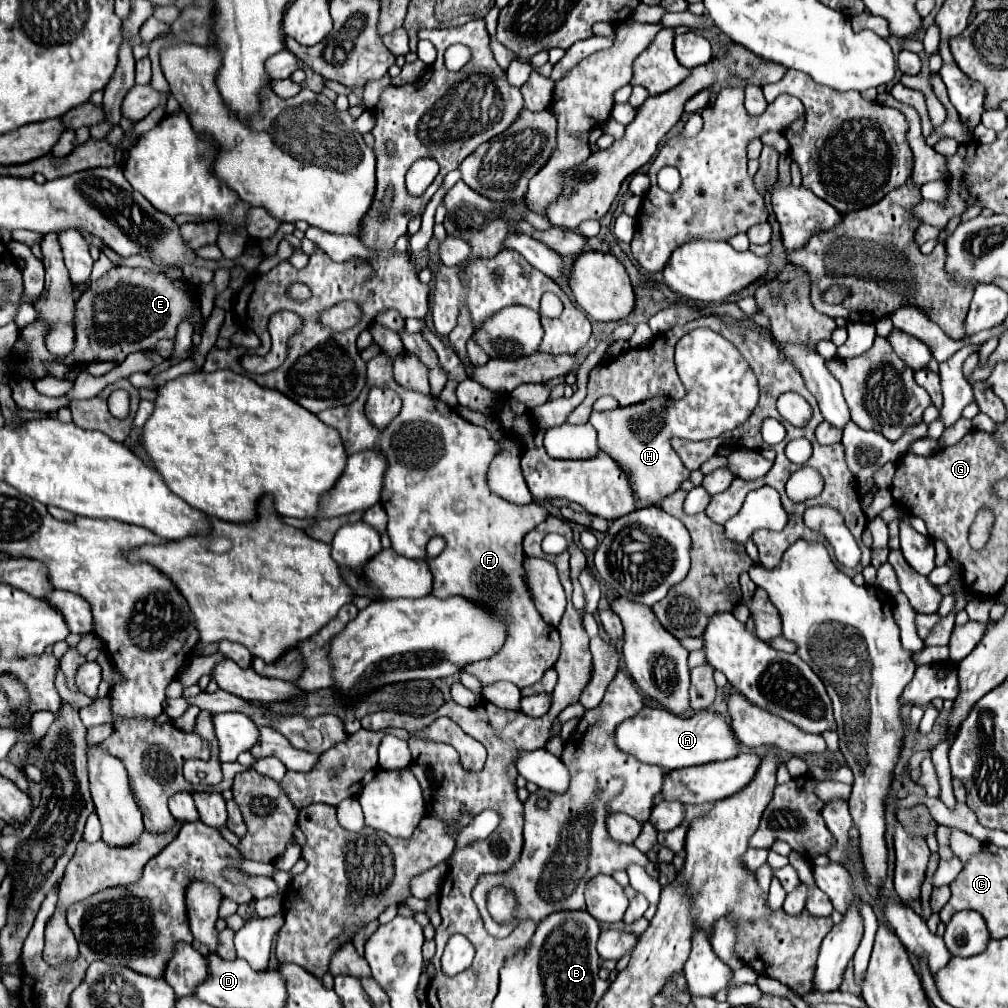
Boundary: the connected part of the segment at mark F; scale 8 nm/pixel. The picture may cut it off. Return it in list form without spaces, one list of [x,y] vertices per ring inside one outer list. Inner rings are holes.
[[[383,352],[367,364],[367,384],[353,404],[331,408],[317,416],[337,428],[347,456],[367,448],[387,458],[381,504],[389,516],[387,532],[391,546],[401,556],[429,564],[433,574],[431,594],[437,598],[463,596],[485,606],[505,622],[507,640],[503,648],[487,660],[467,664],[465,672],[477,676],[481,684],[499,680],[513,682],[519,688],[535,684],[559,660],[561,640],[557,628],[541,618],[529,594],[523,538],[549,512],[539,502],[515,506],[489,492],[487,468],[499,448],[489,432],[463,420],[439,398],[427,398],[401,388],[393,380],[389,358]],[[375,386],[391,388],[403,400],[399,416],[385,430],[377,430],[363,412],[367,392]],[[433,536],[443,536],[447,542],[437,558],[427,556],[427,542]]]

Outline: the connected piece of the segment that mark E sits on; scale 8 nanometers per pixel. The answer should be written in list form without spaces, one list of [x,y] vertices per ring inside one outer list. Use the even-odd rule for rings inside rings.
[[[117,266],[111,268],[109,272],[105,272],[99,280],[93,282],[93,286],[87,288],[87,292],[75,302],[75,348],[73,352],[69,352],[67,356],[51,356],[51,352],[47,352],[45,346],[45,336],[51,330],[49,324],[45,324],[45,320],[35,320],[35,324],[29,324],[27,328],[21,330],[21,338],[27,344],[27,356],[23,358],[23,362],[29,370],[35,375],[35,380],[41,380],[45,376],[49,376],[49,364],[57,362],[57,364],[65,364],[65,366],[73,366],[77,364],[77,368],[83,368],[89,362],[123,362],[127,354],[131,352],[139,352],[139,350],[149,350],[157,340],[161,338],[175,338],[177,326],[183,320],[191,320],[193,324],[197,324],[201,320],[201,316],[197,314],[197,296],[191,292],[193,288],[175,288],[173,282],[161,274],[161,272],[153,272],[153,270],[143,270],[143,268],[127,268],[127,266]]]

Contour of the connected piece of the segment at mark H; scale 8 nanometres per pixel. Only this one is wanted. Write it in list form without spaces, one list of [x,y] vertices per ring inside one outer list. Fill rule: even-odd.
[[[727,342],[727,356],[715,356],[711,360],[711,376],[707,376],[707,384],[703,384],[701,392],[703,394],[699,396],[687,396],[681,400],[669,396],[643,400],[639,404],[647,406],[639,408],[637,414],[633,414],[633,406],[619,406],[615,410],[593,412],[589,418],[599,434],[599,448],[627,472],[633,492],[639,498],[647,498],[653,506],[659,506],[661,498],[673,494],[679,484],[689,478],[689,470],[673,450],[671,440],[705,440],[733,430],[749,418],[759,400],[755,374],[731,342]]]

